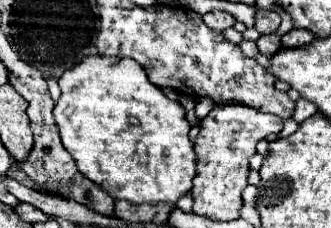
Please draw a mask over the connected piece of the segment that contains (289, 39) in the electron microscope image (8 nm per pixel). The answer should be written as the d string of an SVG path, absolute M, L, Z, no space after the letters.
M290 29L284 37L282 37L282 45L284 47L300 47L304 43L310 43L314 39L314 33L308 29Z

